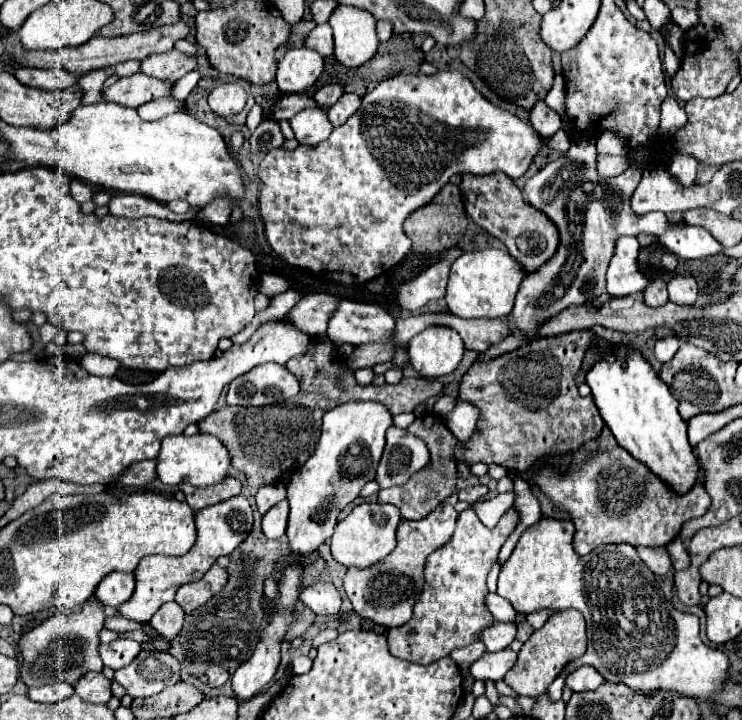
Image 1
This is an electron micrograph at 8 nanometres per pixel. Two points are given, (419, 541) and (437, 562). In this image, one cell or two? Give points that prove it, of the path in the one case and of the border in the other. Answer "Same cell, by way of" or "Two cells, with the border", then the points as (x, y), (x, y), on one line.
Two cells, with the border (413, 611), (414, 603), (420, 598), (424, 588), (423, 570), (426, 559), (438, 547), (448, 544), (448, 541), (450, 541), (454, 534), (459, 514)

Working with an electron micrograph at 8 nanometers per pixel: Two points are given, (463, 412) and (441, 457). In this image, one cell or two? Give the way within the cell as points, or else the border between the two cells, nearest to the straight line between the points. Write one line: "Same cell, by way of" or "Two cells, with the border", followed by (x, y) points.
Two cells, with the border (443, 416), (443, 420), (446, 422), (446, 427), (448, 427), (448, 429), (452, 431), (452, 433), (456, 436), (456, 439), (458, 439), (459, 444)

